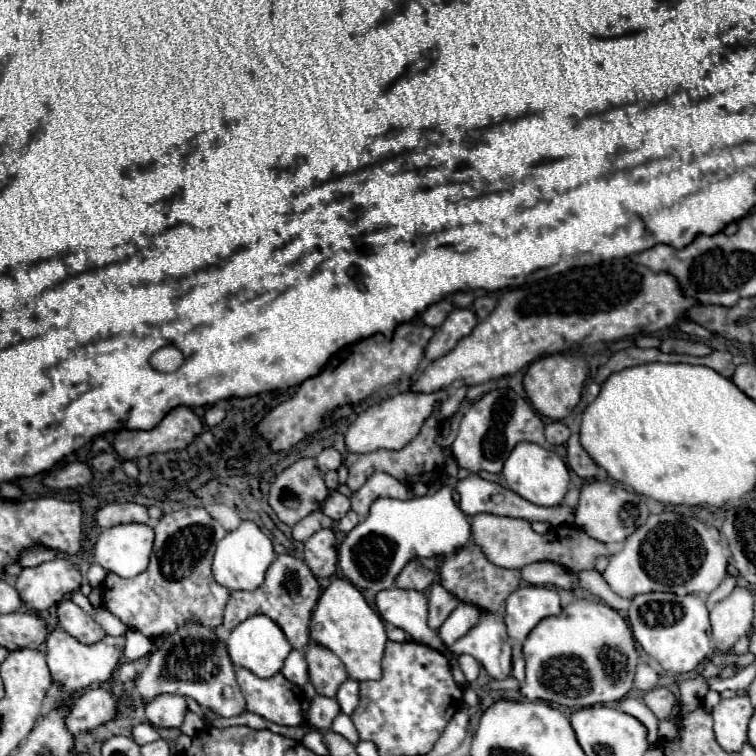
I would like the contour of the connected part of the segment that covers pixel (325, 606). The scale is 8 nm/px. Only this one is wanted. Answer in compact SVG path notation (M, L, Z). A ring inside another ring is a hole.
M347 579L331 581L331 585L321 593L317 601L317 607L309 623L309 631L311 641L333 651L343 661L349 677L355 679L357 683L367 679L379 679L383 675L381 659L387 643L385 625L381 617L367 605L363 595L351 581Z

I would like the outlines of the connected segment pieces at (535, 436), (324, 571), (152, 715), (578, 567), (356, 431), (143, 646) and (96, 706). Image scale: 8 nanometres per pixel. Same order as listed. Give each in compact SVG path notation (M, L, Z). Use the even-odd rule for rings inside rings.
M507 387L491 389L479 401L471 403L471 407L463 415L463 409L467 405L469 405L469 401L463 399L459 409L453 413L453 417L451 417L451 429L453 431L449 433L448 437L436 439L438 445L451 447L453 457L455 457L459 467L469 469L473 473L477 473L481 469L491 471L491 473L501 473L503 461L507 459L507 455L513 451L513 447L517 443L531 441L537 445L547 445L545 437L543 437L543 421L527 405L527 401L523 397L519 397L513 389L507 389ZM459 421L461 421L461 425L459 425ZM457 427L459 427L459 433L457 433Z
M331 529L317 531L305 541L305 563L317 577L331 577L337 567L337 539Z
M159 695L145 705L145 715L155 727L181 727L187 711L187 699L181 695Z
M481 513L473 517L471 533L473 533L471 539L483 549L487 559L497 567L507 567L507 569L521 569L535 561L553 561L571 573L581 573L587 569L595 569L597 557L611 557L611 551L607 549L605 543L591 539L585 531L571 525L561 525L541 535L535 533L531 529L531 523L525 519Z
M405 391L405 393L397 393L393 397L387 397L381 403L371 405L367 411L363 411L355 419L355 423L345 433L345 445L349 451L355 451L355 453L369 453L369 451L381 449L381 447L383 449L401 449L419 433L425 419L431 417L435 403L443 403L443 401L447 401L447 397L449 397L447 391L433 391L433 393Z
M127 629L127 633L125 633L125 651L123 653L129 661L149 655L151 649L153 649L153 643L143 633Z
M101 687L87 689L73 701L71 711L65 717L67 731L79 733L79 731L95 729L101 723L113 719L115 711L117 711L117 699L113 695L109 695L109 691L105 691Z

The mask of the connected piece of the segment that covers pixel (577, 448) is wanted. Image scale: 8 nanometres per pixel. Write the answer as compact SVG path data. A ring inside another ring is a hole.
M573 433L567 441L567 463L581 479L593 479L597 473L595 461L587 455L587 451L579 443L579 433Z

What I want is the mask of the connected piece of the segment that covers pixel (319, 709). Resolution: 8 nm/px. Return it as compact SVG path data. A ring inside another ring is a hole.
M315 695L313 701L311 701L311 707L307 711L307 719L309 719L309 723L313 727L317 727L322 731L327 721L338 709L339 705L337 705L335 699L327 699L323 695Z

